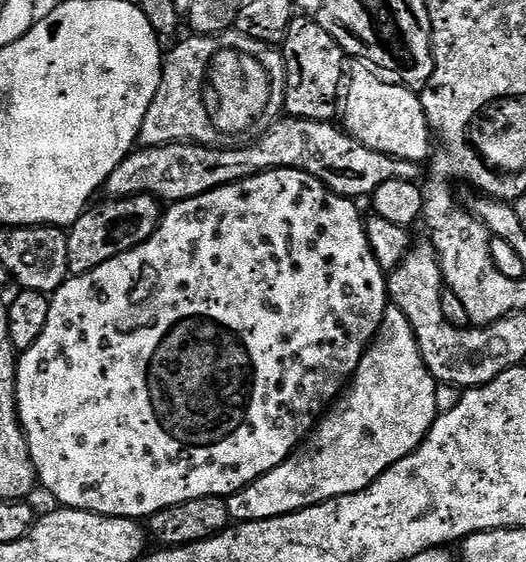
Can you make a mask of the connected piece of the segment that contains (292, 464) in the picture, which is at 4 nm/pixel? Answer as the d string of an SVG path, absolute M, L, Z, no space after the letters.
M386 306L381 328L361 356L357 371L347 384L347 390L320 416L319 422L293 454L275 469L259 476L254 483L248 483L242 491L235 491L228 496L230 520L250 523L274 519L367 489L367 485L391 469L391 465L411 455L425 440L425 435L439 414L435 405L437 385L437 380L423 361L423 353L419 353L419 341L411 329L411 321L407 321L403 309Z

